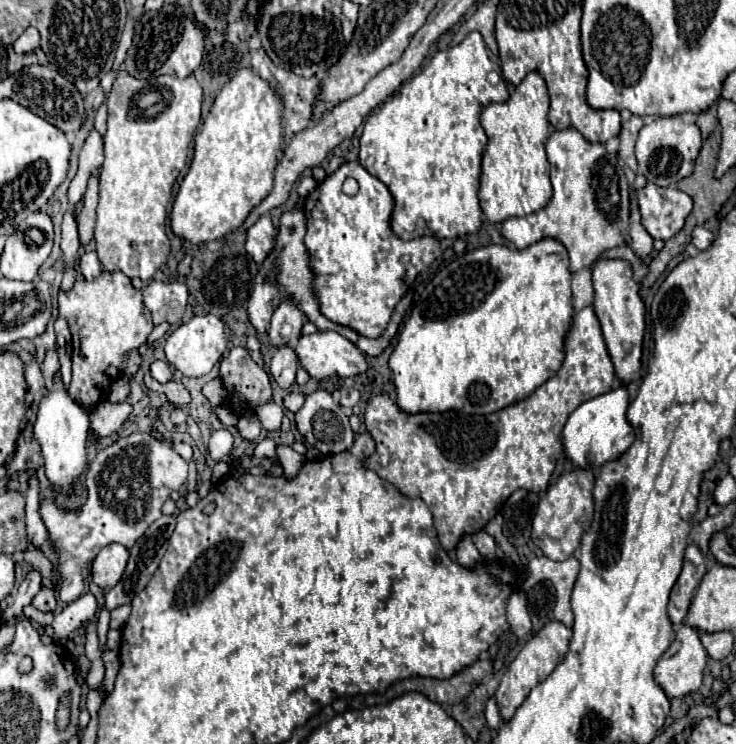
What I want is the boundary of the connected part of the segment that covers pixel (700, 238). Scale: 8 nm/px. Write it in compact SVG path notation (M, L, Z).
M697 226L695 230L693 230L693 244L697 246L697 250L707 250L711 244L713 244L713 240L715 240L715 236L709 232L709 230L705 230L705 228L701 228L701 226Z

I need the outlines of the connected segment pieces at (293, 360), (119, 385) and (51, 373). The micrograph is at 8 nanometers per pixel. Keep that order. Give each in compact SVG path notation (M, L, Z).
M279 346L271 358L271 376L281 388L291 388L295 384L295 370L299 358L291 346Z
M117 380L117 382L111 386L107 400L109 400L109 402L123 402L127 396L129 396L129 384L127 384L125 380Z
M49 350L45 354L45 362L43 362L43 376L45 376L45 380L47 382L53 382L55 374L59 374L59 368L61 368L61 364L59 364L57 352L55 350Z

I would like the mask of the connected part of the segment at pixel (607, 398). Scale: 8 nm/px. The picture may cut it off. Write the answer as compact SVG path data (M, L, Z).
M619 386L607 394L583 402L569 416L561 432L561 440L563 440L565 456L573 464L573 468L601 468L603 464L621 458L629 450L629 446L635 440L635 432L625 418L627 406L629 406L627 388Z

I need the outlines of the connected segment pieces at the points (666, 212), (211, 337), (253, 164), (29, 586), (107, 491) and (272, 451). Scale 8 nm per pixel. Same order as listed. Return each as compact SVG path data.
M647 184L637 192L641 222L655 240L673 238L693 210L693 200L679 188L661 188Z
M215 314L205 316L193 316L187 324L179 326L175 332L169 334L165 342L165 354L167 362L183 372L185 376L205 376L211 372L211 368L223 358L227 350L227 334L225 334L225 322Z
M249 68L239 70L229 84L223 86L209 116L203 122L203 128L195 136L195 156L187 176L181 182L177 198L171 210L171 230L185 242L193 246L203 246L213 240L221 240L223 236L237 230L247 214L271 192L273 172L277 166L277 150L281 148L281 100L279 96Z
M31 570L27 574L27 578L21 582L19 590L17 590L17 598L15 602L23 608L27 604L31 604L31 600L35 598L35 594L41 590L41 574L37 570Z
M135 432L127 438L115 440L105 450L99 450L97 458L89 464L89 470L85 474L89 498L87 498L87 504L81 510L67 514L55 502L45 500L39 508L39 512L41 512L41 518L47 526L47 532L53 540L55 548L59 550L59 568L65 576L63 584L59 586L59 598L63 602L73 602L75 598L79 598L81 592L83 592L81 568L85 564L89 564L101 548L111 544L111 542L119 542L119 544L131 548L143 536L143 532L161 516L161 506L169 498L169 492L181 490L185 480L187 480L187 462L179 454L175 454L165 442L157 442L149 434Z
M265 438L255 446L255 456L257 458L269 458L273 464L279 464L277 456L277 442L273 438Z

